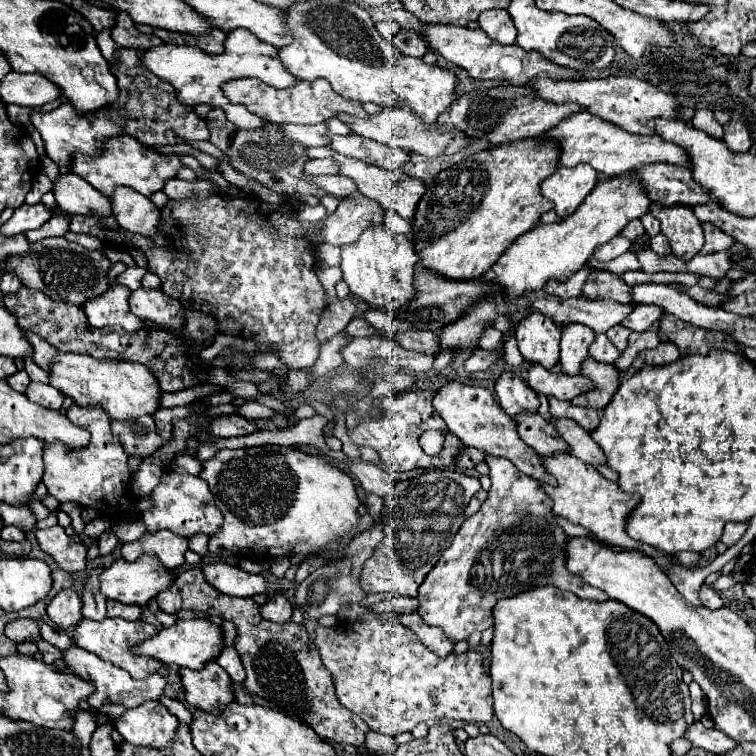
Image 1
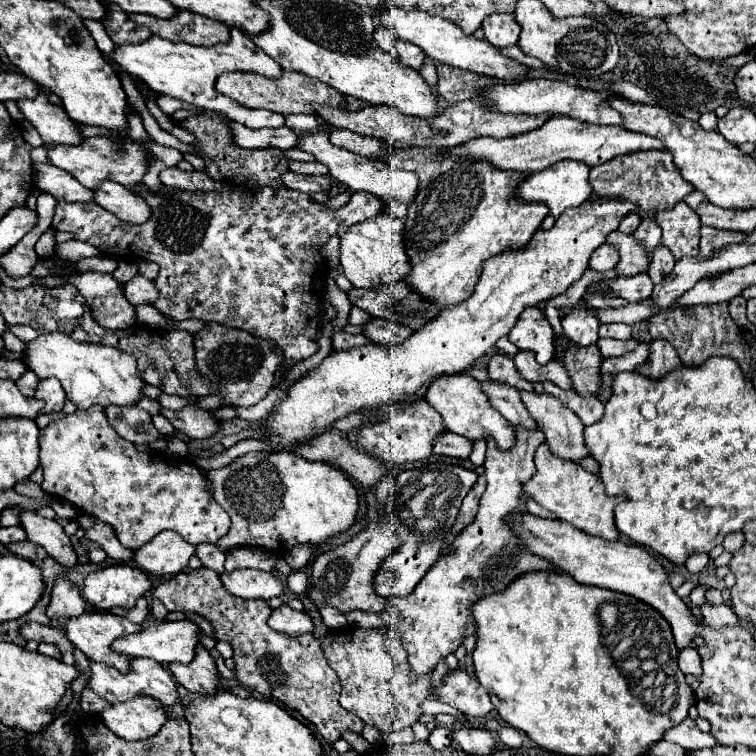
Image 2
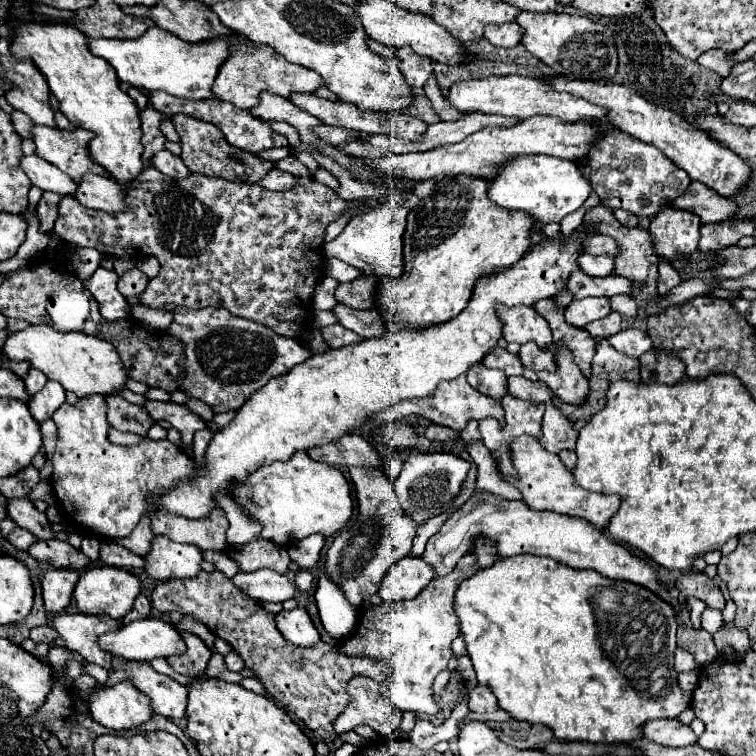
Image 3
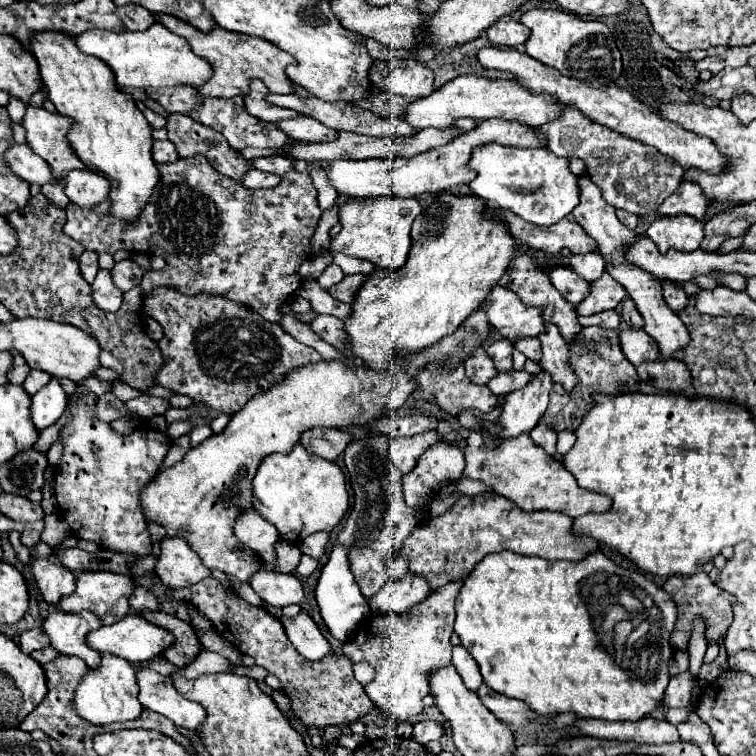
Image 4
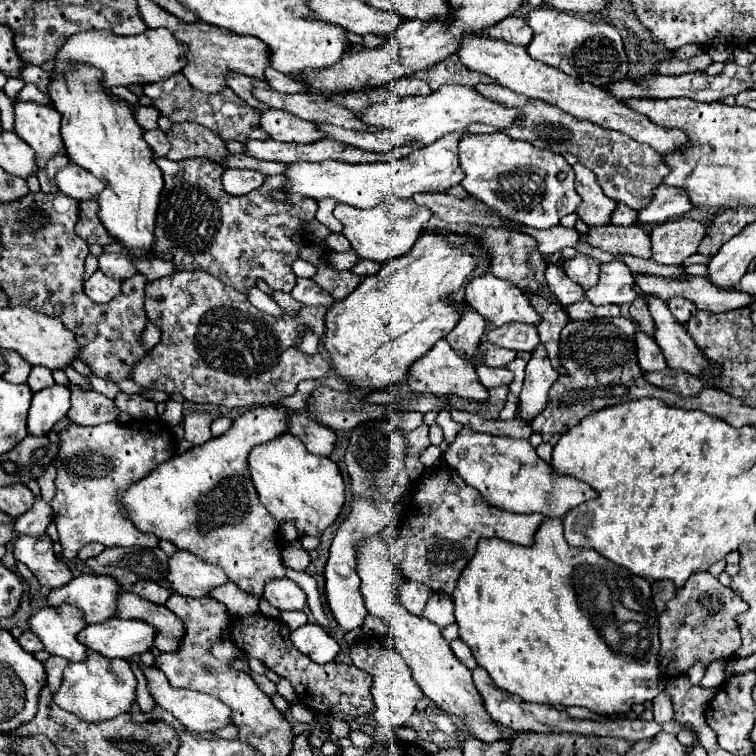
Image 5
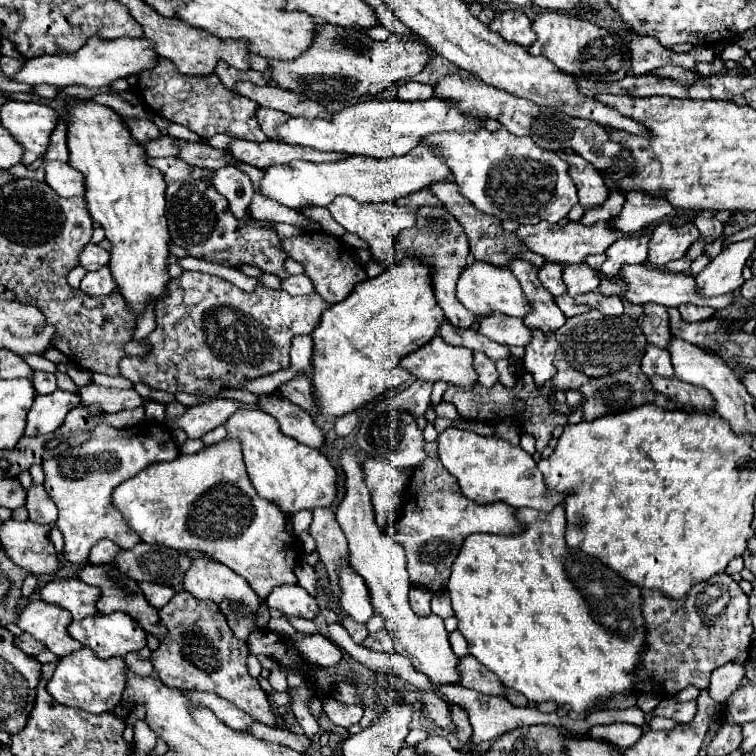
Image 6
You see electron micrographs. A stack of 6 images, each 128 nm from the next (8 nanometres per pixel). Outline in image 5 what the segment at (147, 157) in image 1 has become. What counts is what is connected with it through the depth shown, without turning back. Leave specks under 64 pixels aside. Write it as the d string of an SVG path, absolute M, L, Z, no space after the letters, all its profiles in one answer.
M16 102L14 118L14 132L34 148L38 168L44 168L48 158L52 158L56 152L64 152L60 136L62 116L54 106L42 106L36 102Z

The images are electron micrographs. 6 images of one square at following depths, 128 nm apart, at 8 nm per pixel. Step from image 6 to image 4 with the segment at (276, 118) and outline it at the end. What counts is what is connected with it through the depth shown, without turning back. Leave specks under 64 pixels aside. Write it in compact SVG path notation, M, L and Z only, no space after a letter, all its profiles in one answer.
M302 114L296 118L290 118L290 120L280 120L278 128L290 140L300 140L300 142L326 142L326 140L334 140L338 136L336 130L330 130L322 122L302 116Z

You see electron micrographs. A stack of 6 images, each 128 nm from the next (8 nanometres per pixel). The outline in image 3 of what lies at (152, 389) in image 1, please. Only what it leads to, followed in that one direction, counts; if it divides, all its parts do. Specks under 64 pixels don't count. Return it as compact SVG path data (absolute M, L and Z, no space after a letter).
M30 324L24 330L10 332L2 352L10 360L28 360L32 368L46 374L48 380L56 380L64 390L72 390L78 398L86 394L108 396L118 388L124 388L126 372L120 364L120 356L106 340L88 336L84 332L60 332L50 324Z

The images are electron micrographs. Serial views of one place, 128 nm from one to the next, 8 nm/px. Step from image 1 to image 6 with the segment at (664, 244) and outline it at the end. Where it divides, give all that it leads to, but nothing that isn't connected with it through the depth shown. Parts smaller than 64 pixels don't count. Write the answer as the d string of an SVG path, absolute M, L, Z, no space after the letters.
M682 304L682 306L678 306L678 310L680 310L682 320L686 320L686 322L702 322L702 320L708 320L714 316L714 310L708 306L700 308L694 304Z

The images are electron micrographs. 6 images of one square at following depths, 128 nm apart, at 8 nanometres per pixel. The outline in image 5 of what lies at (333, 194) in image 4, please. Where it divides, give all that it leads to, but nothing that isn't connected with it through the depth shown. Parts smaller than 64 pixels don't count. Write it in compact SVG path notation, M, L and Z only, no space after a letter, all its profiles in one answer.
M324 198L318 202L318 212L316 212L316 220L320 220L324 226L330 228L330 232L336 232L340 234L342 232L342 224L334 218L332 210L334 210L336 202L332 198Z

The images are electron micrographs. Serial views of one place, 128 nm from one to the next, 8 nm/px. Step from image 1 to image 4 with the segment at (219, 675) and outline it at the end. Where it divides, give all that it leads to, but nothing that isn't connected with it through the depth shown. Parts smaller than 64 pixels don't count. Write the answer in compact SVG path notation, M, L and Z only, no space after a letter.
M146 610L146 612L136 612L136 614L140 614L144 620L152 622L156 626L162 626L164 630L168 630L174 636L174 644L170 644L162 652L162 656L168 662L172 662L178 668L180 666L184 668L186 664L190 664L198 656L202 644L198 642L196 632L194 632L194 628L188 622L180 620L178 616L170 616L166 612L160 612L160 610L156 610L156 612Z

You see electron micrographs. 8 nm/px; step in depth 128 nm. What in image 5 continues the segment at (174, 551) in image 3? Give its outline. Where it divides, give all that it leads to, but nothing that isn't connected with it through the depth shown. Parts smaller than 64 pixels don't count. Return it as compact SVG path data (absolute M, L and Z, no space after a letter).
M178 550L172 556L168 580L172 590L182 596L210 596L214 588L226 584L230 578L218 564L204 562L190 552Z

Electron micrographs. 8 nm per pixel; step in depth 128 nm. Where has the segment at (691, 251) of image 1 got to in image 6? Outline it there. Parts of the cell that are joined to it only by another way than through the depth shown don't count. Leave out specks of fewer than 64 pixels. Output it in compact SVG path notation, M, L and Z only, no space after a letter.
M662 222L654 228L654 236L648 244L648 262L654 268L662 268L666 262L682 258L694 240L698 240L698 230L694 224L672 228Z

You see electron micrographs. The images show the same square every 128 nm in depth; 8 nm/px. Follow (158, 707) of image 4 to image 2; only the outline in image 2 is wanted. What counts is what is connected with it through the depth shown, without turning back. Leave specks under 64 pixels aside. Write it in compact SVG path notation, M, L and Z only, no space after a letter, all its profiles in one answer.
M134 658L134 660L130 660L130 670L126 674L118 672L116 668L108 668L104 664L96 664L96 662L90 662L90 668L92 668L92 676L90 676L88 684L94 688L94 692L98 696L106 698L110 704L124 702L124 700L128 700L128 696L144 694L144 696L158 698L164 708L172 708L176 704L178 696L180 696L178 694L178 684L172 678L172 674L162 664L158 664L156 660L150 660L150 658Z

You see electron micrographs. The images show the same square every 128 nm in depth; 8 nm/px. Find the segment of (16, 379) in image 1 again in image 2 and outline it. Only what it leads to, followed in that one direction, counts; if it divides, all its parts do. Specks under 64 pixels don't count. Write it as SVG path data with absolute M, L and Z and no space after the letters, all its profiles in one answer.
M28 370L16 384L18 384L18 388L24 396L34 396L34 392L38 388L38 382L40 382L40 378L32 370Z

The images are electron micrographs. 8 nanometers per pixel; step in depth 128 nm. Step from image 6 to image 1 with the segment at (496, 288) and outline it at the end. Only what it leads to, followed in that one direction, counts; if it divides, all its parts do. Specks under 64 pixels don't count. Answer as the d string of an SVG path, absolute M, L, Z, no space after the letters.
M530 312L518 322L516 342L524 360L538 362L548 370L560 358L560 328L540 312Z

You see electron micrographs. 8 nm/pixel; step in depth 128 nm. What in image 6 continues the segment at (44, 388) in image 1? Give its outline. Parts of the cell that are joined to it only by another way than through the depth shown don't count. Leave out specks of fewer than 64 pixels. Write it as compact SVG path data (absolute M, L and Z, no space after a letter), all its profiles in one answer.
M56 390L48 396L36 396L28 412L26 436L54 432L62 424L64 416L78 404L80 404L78 396L74 392L64 392L64 390Z

